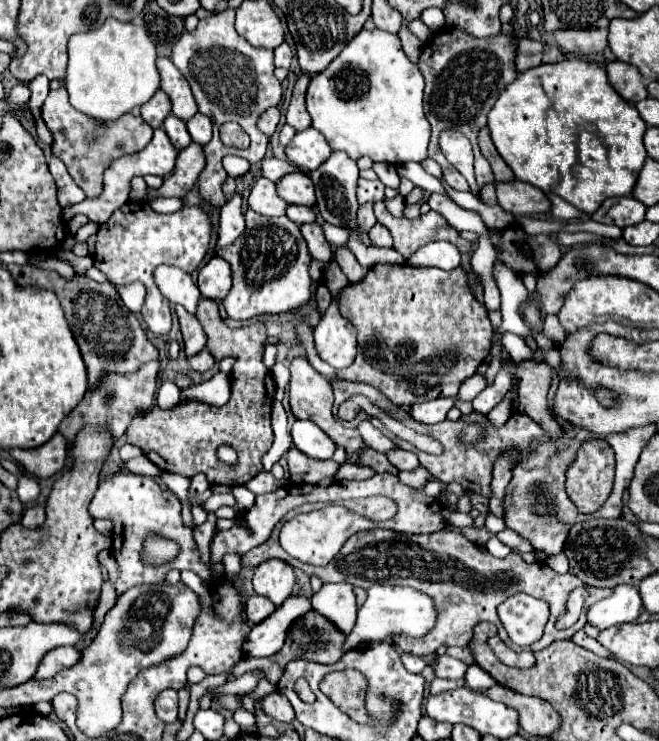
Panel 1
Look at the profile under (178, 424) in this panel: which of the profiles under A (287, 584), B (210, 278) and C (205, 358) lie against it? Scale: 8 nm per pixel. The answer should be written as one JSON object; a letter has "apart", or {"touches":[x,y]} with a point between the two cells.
{"A":"apart","B":{"touches":[207,297]},"C":{"touches":[211,353]}}

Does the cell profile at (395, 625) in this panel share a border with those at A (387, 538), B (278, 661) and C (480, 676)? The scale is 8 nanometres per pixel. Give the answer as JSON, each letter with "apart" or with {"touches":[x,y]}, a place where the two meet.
{"A":{"touches":[417,591]},"B":{"touches":[342,645]},"C":"apart"}

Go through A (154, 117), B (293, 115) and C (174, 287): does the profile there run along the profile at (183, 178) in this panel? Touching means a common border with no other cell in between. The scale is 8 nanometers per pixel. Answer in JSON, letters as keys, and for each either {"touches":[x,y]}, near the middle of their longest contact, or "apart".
{"A":"apart","B":"apart","C":"apart"}

